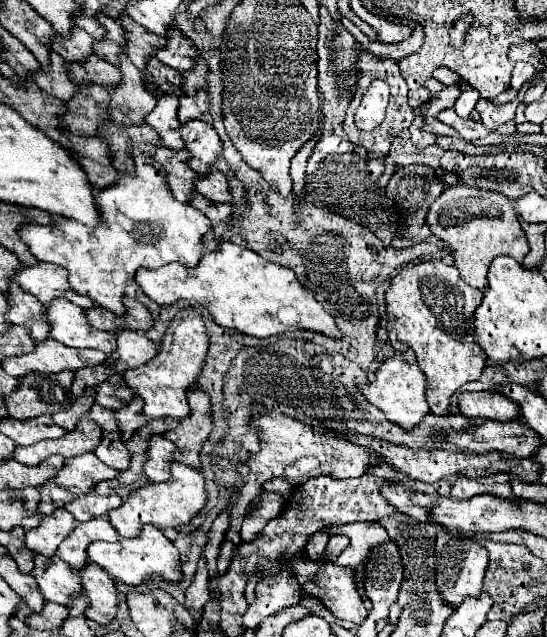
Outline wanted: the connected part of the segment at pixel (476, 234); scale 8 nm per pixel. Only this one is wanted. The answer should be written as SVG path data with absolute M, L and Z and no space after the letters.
M453 184L441 192L441 196L433 202L427 214L427 224L435 236L439 236L451 250L455 258L455 266L461 278L479 290L487 290L487 268L495 256L507 254L517 262L523 262L529 252L527 236L519 226L517 214L513 210L513 202L499 194L479 188L469 188L465 184Z

